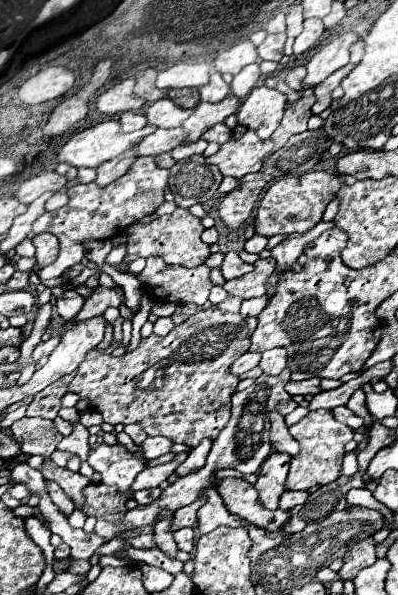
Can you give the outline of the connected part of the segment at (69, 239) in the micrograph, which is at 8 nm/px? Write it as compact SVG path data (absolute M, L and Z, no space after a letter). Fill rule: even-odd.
M138 157L128 169L128 173L122 175L118 181L110 183L108 187L98 187L92 183L70 187L68 189L70 201L64 207L52 213L44 213L34 221L34 235L48 231L56 235L60 241L60 253L54 263L46 267L40 267L38 263L34 265L34 271L38 273L38 277L42 281L60 277L68 267L82 261L84 241L112 239L124 233L126 227L130 227L138 219L152 215L164 203L164 191L168 187L168 177L170 177L170 171L158 167L152 157ZM96 235L110 235L110 237L96 237Z

